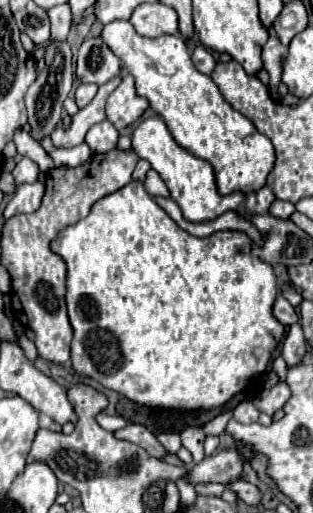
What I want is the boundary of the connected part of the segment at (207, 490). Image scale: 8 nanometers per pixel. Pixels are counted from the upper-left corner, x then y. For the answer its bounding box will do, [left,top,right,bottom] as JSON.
[196,484,224,496]

